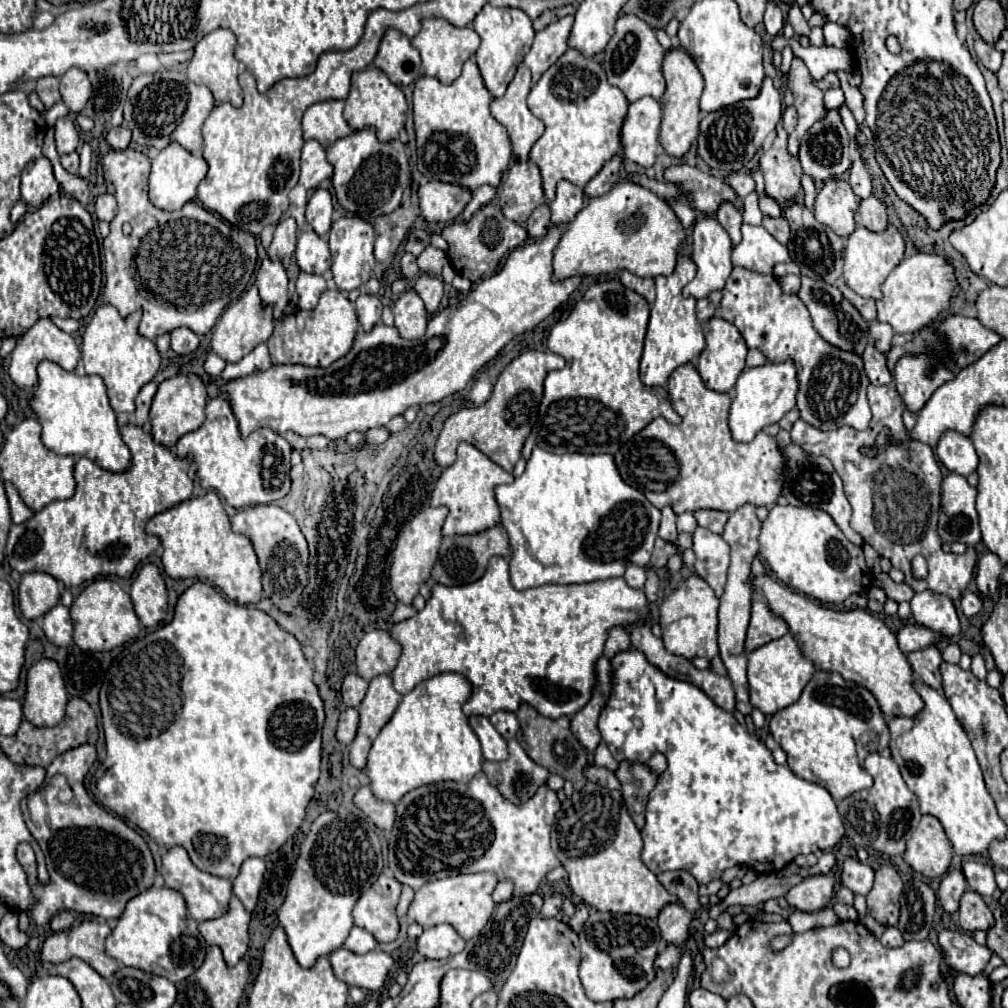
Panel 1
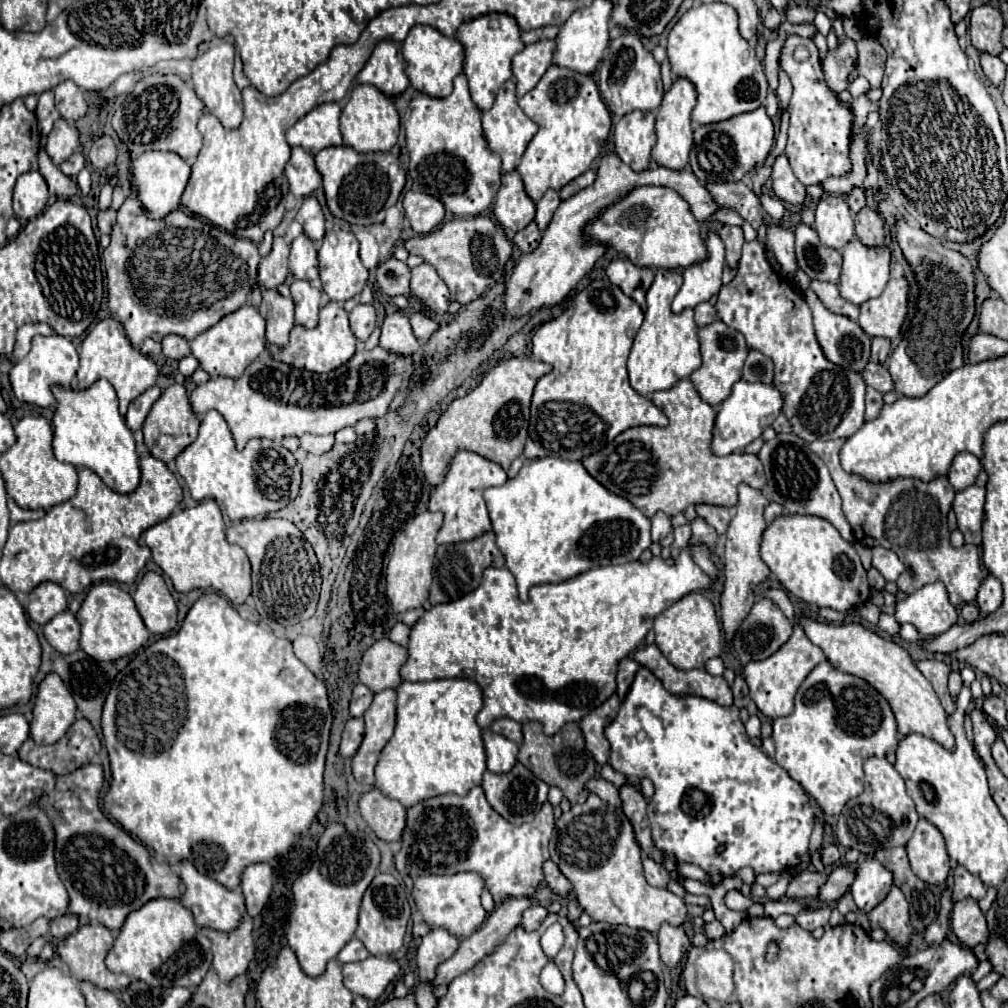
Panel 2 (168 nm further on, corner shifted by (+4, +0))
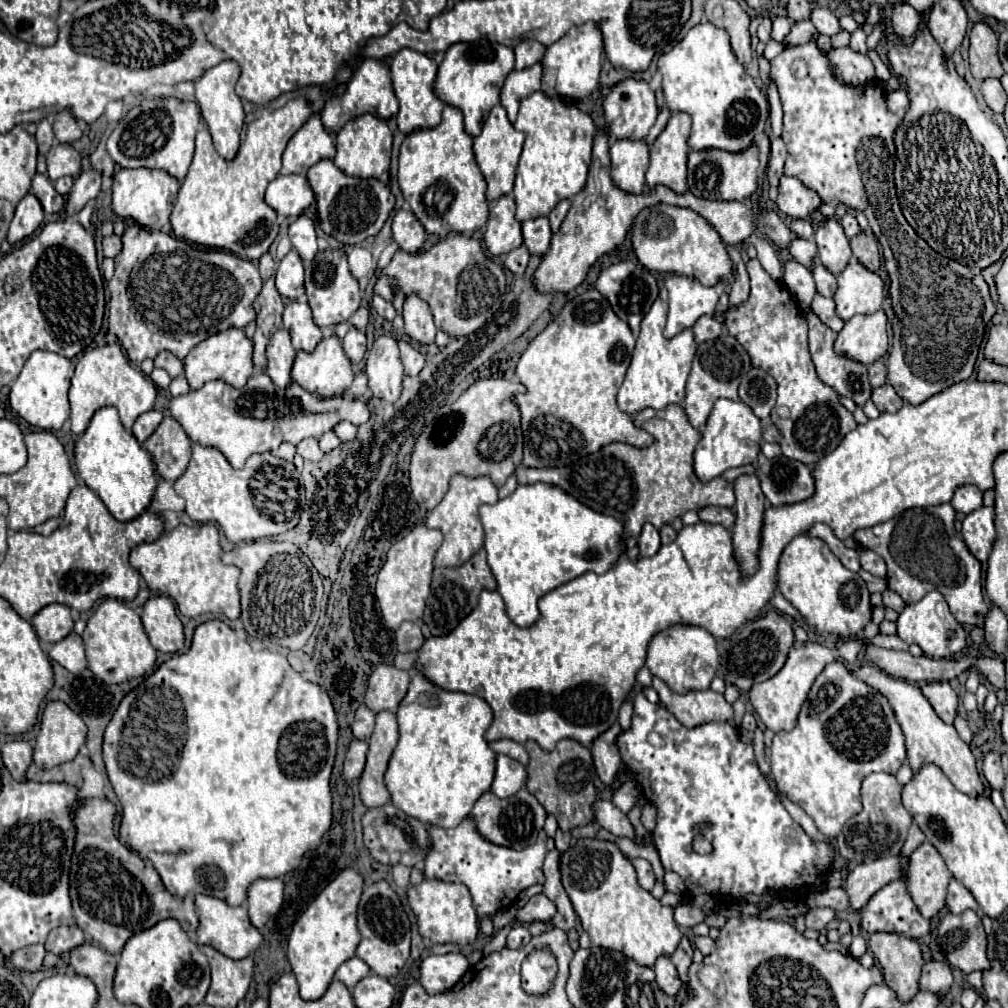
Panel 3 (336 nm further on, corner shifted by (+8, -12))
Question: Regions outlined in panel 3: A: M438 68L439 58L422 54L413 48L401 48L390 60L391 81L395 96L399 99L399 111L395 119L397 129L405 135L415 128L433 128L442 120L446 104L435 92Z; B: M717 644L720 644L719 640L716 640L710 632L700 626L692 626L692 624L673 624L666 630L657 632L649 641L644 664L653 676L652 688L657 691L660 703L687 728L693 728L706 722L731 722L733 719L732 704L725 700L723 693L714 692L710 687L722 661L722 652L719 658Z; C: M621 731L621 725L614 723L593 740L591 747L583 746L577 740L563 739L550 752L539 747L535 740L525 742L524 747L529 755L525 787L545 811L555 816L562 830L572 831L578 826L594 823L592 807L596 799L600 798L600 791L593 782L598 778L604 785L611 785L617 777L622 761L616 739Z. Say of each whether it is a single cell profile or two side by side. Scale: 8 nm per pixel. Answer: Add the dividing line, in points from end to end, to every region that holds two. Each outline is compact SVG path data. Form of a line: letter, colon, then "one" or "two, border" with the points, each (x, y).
A: one
B: two, border (653, 676), (657, 675), (672, 690), (678, 692), (709, 687)
C: two, border (590, 747), (593, 762), (595, 777)

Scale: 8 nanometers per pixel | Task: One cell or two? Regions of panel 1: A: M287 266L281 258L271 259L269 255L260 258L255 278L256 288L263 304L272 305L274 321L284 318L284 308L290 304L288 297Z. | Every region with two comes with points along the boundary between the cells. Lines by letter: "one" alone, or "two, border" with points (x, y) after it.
A: one

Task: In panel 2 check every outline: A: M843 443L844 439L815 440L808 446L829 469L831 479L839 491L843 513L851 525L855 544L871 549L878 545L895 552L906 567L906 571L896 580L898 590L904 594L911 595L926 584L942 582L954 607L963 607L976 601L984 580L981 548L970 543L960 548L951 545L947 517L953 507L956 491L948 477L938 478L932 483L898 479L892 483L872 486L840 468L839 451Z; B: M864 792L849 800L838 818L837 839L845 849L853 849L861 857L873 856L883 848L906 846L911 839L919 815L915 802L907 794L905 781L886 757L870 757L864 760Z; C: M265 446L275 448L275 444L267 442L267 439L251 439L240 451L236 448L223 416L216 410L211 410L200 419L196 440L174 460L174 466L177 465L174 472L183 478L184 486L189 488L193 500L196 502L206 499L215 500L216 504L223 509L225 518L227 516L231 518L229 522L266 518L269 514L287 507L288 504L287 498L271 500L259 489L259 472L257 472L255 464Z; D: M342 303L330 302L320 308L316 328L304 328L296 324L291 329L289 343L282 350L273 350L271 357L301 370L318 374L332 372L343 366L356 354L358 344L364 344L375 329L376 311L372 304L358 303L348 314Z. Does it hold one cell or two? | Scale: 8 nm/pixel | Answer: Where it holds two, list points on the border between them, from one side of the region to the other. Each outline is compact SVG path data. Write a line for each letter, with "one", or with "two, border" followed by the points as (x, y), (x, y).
A: one
B: one
C: one
D: two, border (348, 314), (350, 330), (359, 343)

